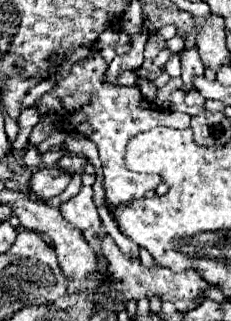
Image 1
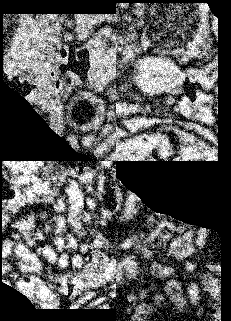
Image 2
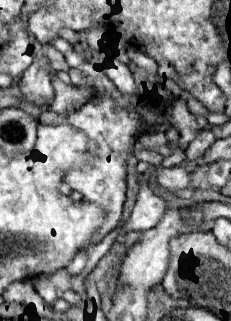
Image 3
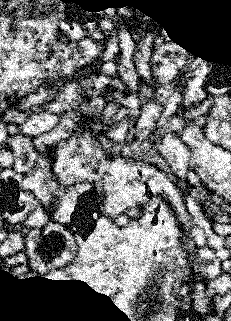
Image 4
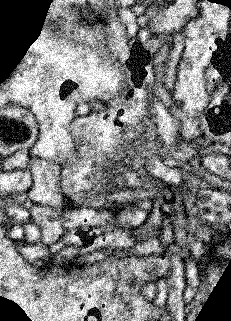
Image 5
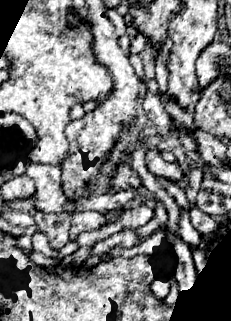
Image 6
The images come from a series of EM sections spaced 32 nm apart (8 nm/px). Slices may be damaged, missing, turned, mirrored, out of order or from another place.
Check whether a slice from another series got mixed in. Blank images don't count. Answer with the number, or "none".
none

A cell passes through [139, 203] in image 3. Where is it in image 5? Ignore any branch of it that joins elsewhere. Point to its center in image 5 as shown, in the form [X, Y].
[167, 124]

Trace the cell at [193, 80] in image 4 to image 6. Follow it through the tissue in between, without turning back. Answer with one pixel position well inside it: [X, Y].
[212, 150]

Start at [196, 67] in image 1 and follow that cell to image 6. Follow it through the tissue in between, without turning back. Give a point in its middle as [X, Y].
[19, 186]

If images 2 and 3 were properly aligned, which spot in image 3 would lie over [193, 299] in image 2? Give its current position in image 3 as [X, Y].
[193, 108]

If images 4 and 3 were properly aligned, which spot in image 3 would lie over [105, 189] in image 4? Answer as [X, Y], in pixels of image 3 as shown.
[85, 162]

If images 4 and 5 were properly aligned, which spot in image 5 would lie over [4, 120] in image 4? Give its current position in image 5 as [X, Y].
[53, 260]

